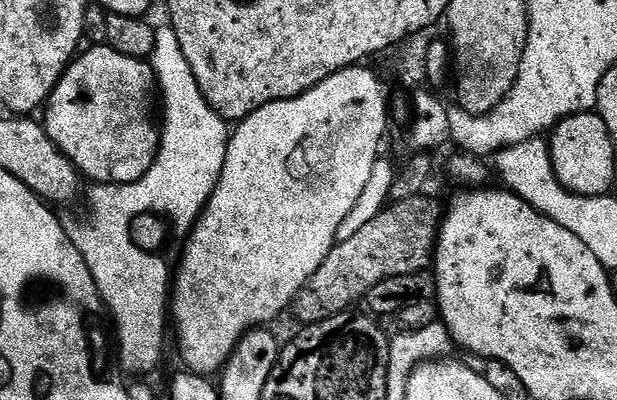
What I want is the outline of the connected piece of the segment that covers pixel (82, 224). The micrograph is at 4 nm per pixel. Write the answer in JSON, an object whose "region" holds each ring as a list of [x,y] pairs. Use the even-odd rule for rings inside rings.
{"region":[[[160,27],[156,30],[156,38],[154,39],[154,51],[150,58],[150,64],[154,75],[156,76],[156,83],[158,86],[159,96],[162,98],[162,105],[164,101],[164,125],[162,121],[162,132],[160,135],[160,150],[158,155],[154,159],[154,163],[150,167],[150,171],[146,171],[146,175],[142,175],[142,179],[138,179],[134,183],[126,183],[125,185],[98,185],[93,184],[92,190],[88,193],[88,218],[85,221],[70,221],[70,219],[64,221],[64,229],[67,231],[69,237],[73,239],[81,239],[80,237],[92,237],[92,253],[90,251],[84,253],[87,267],[90,270],[90,275],[93,276],[95,286],[98,287],[100,300],[105,307],[110,311],[115,323],[116,331],[118,333],[118,347],[120,349],[120,363],[123,369],[134,374],[134,377],[144,377],[146,373],[152,372],[160,363],[162,359],[162,353],[164,351],[164,327],[168,324],[168,306],[170,303],[170,286],[172,283],[172,271],[169,271],[163,256],[159,254],[142,251],[140,247],[133,241],[133,237],[130,235],[130,227],[132,221],[138,215],[142,214],[154,214],[156,216],[164,218],[171,225],[173,232],[181,235],[181,237],[187,236],[191,232],[196,216],[199,216],[203,210],[204,204],[210,199],[210,195],[216,190],[216,185],[220,182],[220,176],[222,175],[222,167],[226,163],[226,151],[228,150],[228,139],[230,136],[229,122],[225,121],[223,117],[217,115],[214,111],[214,107],[210,107],[210,103],[206,103],[206,99],[202,95],[202,91],[198,87],[198,79],[194,79],[194,71],[190,71],[190,63],[186,63],[186,55],[182,51],[182,43],[178,43],[178,35],[171,27]]]}

